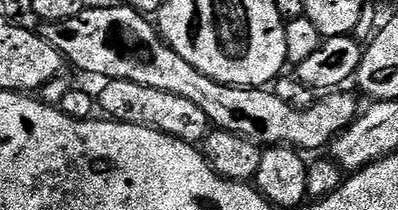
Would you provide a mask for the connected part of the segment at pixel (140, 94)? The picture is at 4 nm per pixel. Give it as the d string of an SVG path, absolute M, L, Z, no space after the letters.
M109 80L103 86L105 88L98 92L98 108L107 119L153 128L193 146L203 145L209 134L210 125L206 114L202 114L202 106L194 106L194 102L187 98L166 94L166 90L154 90L154 86L138 86L138 82L125 80Z

